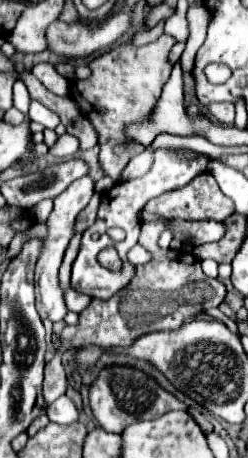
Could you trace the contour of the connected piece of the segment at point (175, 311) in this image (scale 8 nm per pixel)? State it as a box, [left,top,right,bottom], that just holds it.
[57,244,225,358]

